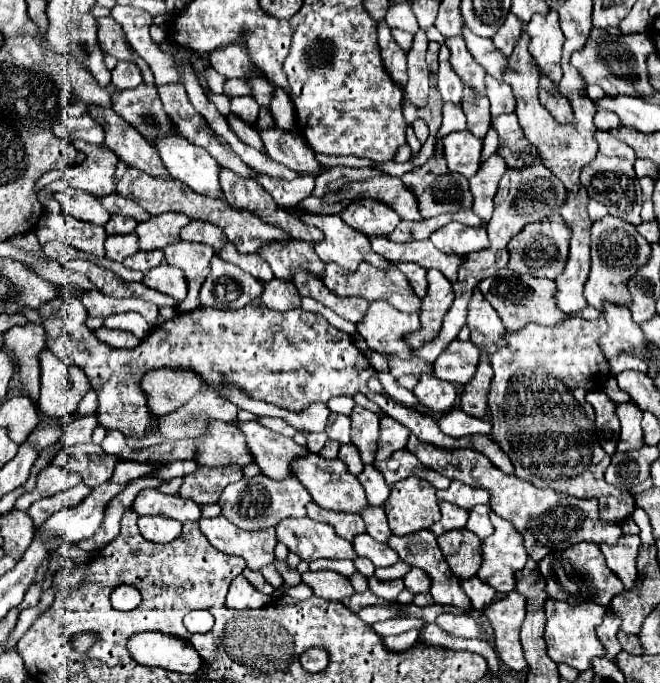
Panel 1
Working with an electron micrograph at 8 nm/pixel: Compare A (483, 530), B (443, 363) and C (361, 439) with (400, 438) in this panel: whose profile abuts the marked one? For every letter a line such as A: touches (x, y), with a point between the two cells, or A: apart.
A: apart
B: apart
C: touches (378, 437)

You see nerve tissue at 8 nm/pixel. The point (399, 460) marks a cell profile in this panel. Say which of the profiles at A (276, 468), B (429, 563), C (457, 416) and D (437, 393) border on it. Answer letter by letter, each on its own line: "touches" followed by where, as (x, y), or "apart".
A: apart
B: apart
C: apart
D: apart

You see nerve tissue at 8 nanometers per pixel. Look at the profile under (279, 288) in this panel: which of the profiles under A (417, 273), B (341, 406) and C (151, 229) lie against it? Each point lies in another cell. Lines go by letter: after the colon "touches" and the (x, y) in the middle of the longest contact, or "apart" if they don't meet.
A: apart
B: apart
C: apart

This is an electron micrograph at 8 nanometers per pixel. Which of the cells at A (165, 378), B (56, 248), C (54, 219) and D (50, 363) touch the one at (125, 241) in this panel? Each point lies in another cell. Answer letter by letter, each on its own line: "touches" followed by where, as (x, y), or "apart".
A: apart
B: apart
C: touches (104, 245)
D: apart

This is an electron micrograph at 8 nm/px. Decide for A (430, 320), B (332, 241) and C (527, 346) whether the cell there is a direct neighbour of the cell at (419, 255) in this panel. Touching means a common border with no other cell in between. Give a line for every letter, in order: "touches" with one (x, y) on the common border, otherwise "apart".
A: touches (441, 273)
B: touches (377, 253)
C: apart

